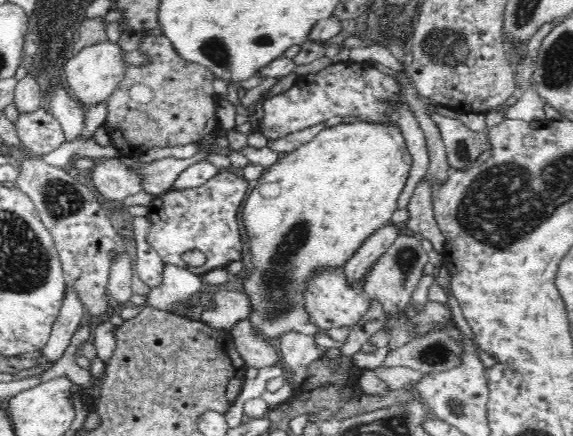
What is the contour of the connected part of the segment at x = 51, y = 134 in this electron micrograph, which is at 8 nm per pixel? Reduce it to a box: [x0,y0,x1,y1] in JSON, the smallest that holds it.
[16,108,65,156]

